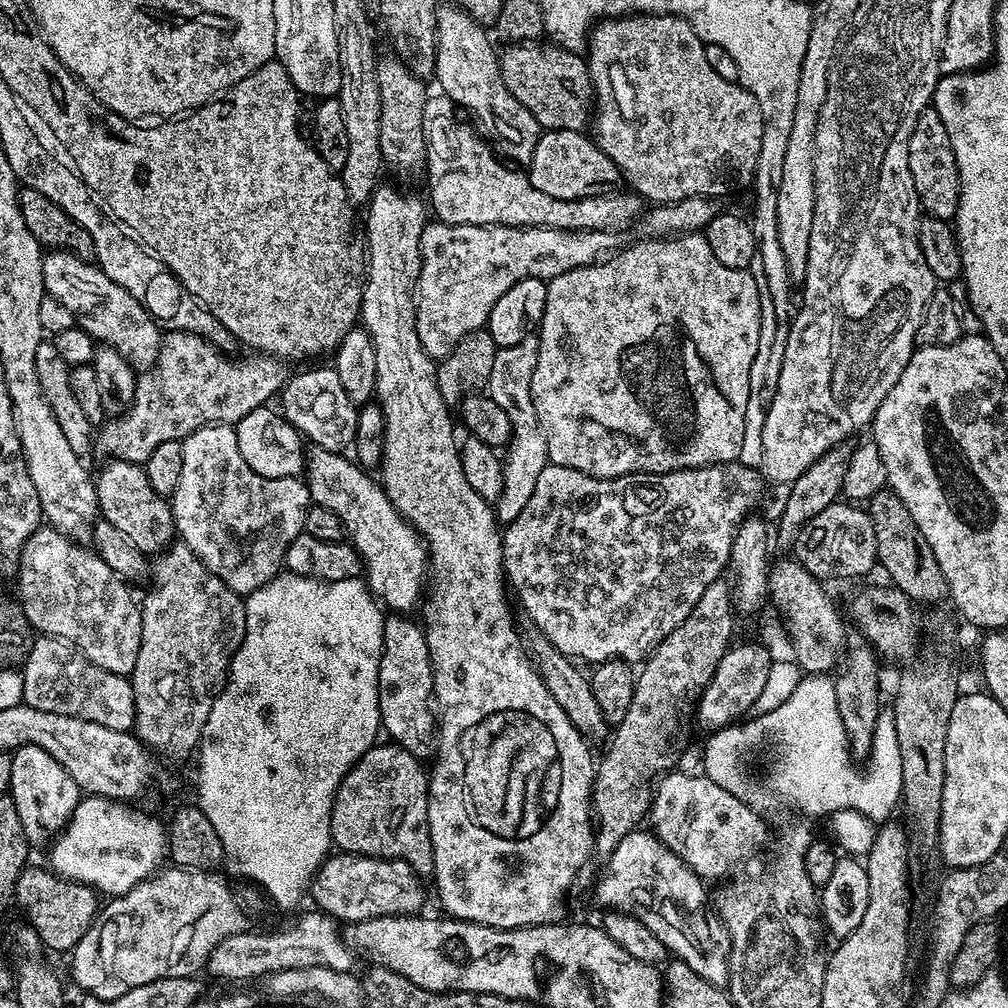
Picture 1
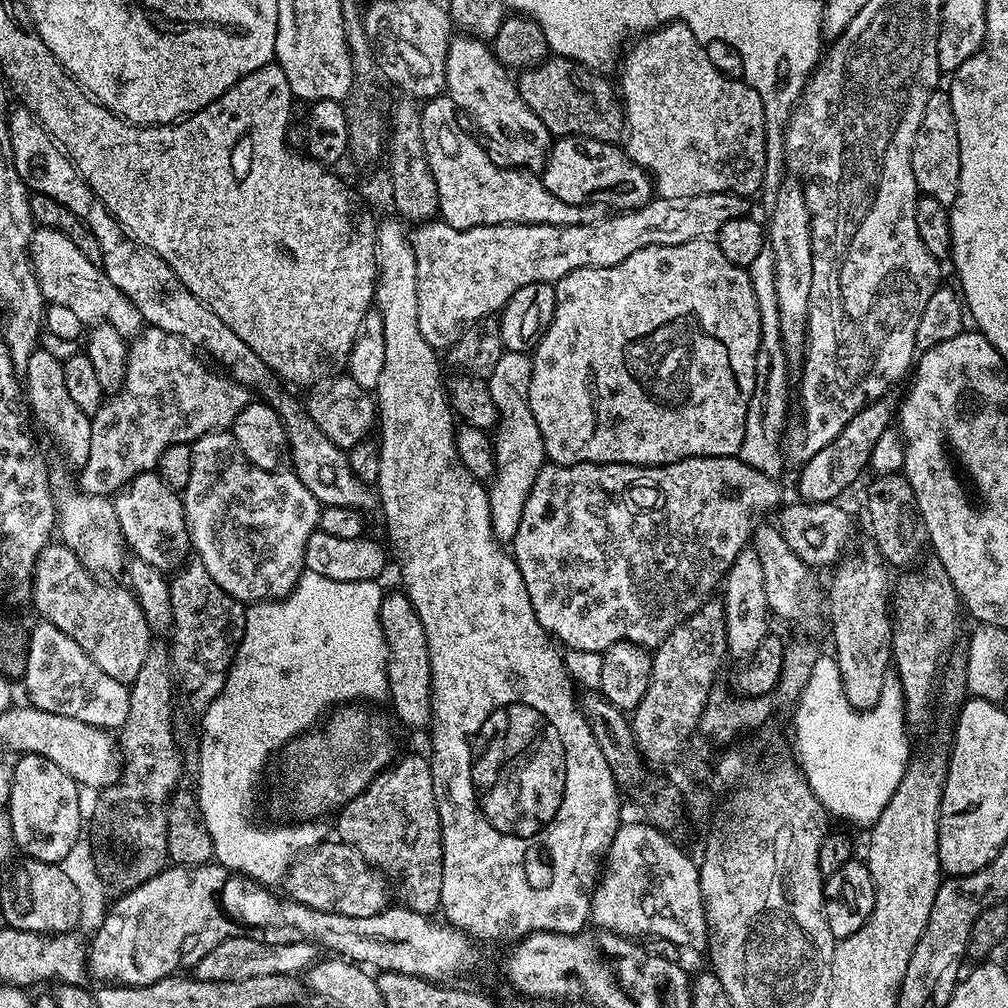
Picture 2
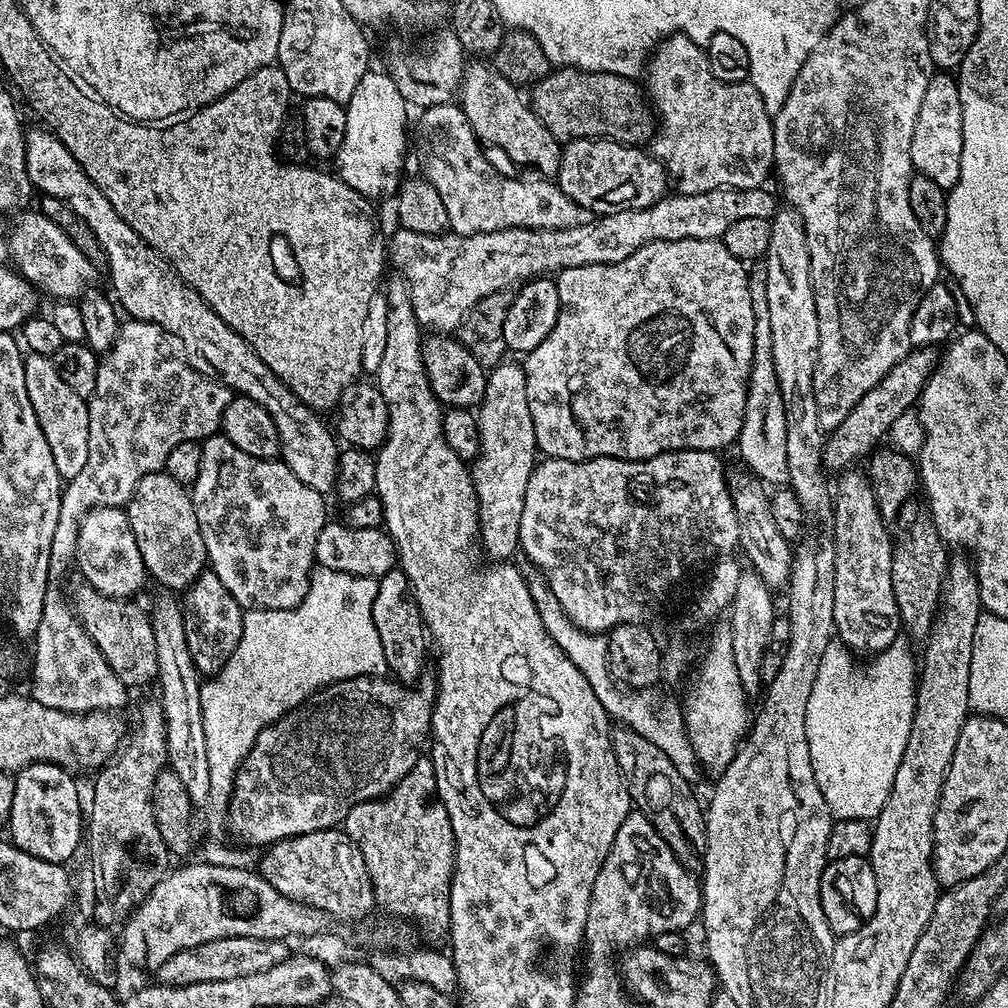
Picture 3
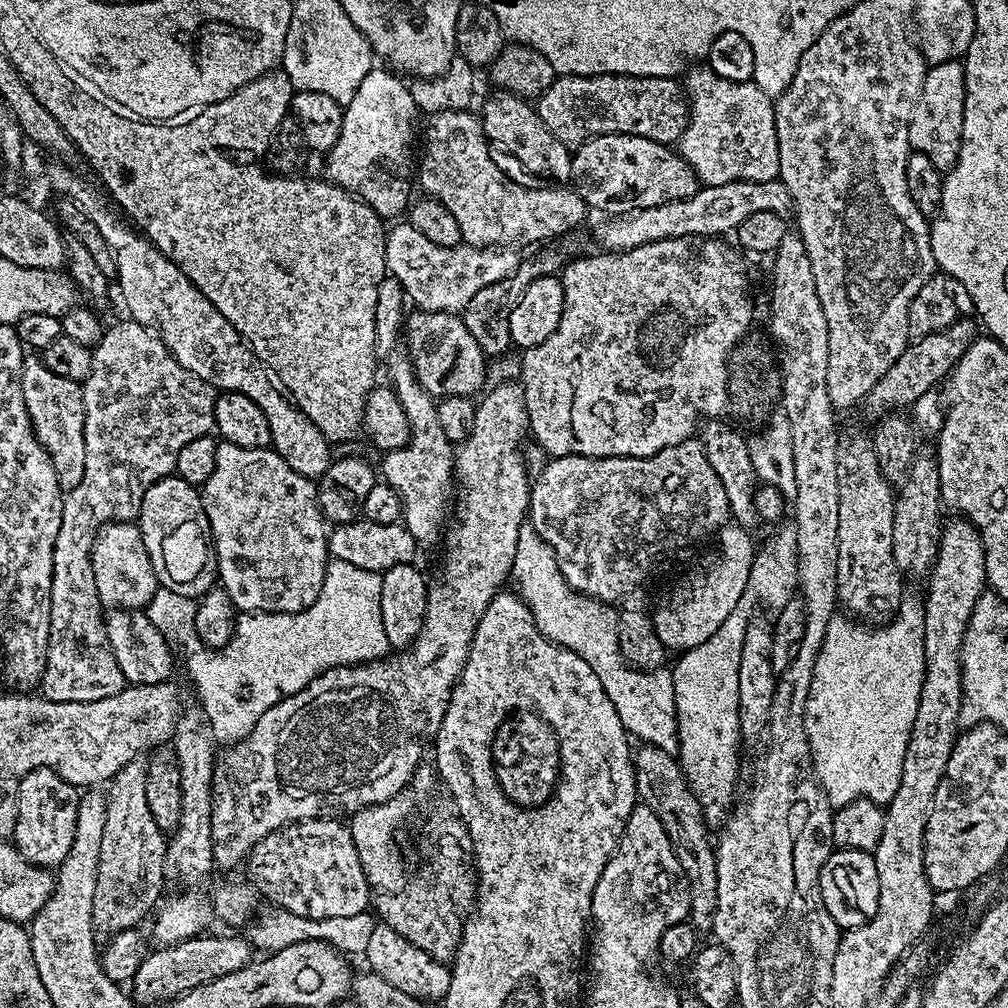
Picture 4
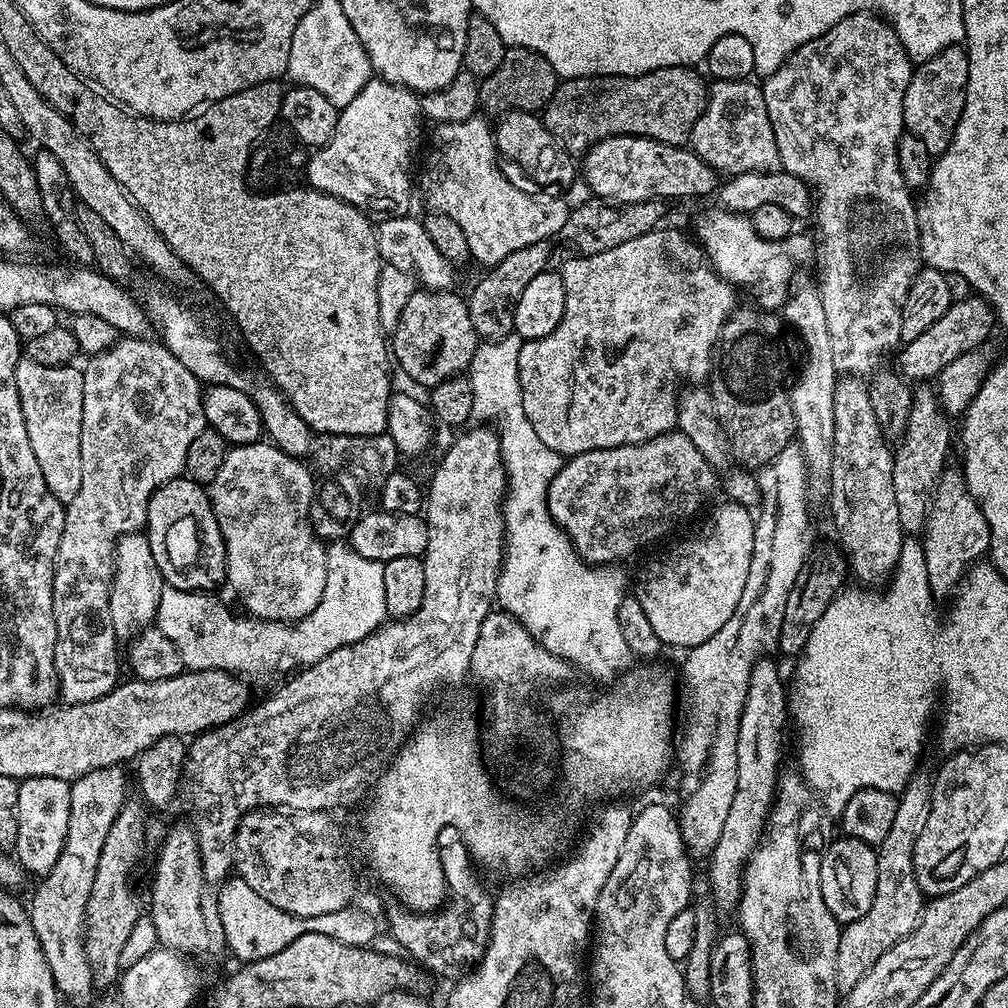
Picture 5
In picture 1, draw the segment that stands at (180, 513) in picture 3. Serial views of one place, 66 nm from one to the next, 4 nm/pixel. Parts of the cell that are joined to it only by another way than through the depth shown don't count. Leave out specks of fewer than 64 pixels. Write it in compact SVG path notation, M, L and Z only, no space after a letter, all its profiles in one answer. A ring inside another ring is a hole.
M109 459L107 463L108 465L94 476L99 515L108 521L110 526L120 530L142 553L163 552L176 536L171 503L150 486L150 480L146 478L141 465L114 459Z

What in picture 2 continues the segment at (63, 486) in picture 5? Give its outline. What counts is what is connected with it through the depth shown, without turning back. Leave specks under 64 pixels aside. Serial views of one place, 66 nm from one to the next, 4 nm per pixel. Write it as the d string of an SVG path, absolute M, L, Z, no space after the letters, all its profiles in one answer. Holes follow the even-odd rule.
M37 347L34 354L30 354L30 362L24 369L23 381L26 383L26 402L36 414L37 420L46 431L52 435L52 440L58 447L64 451L64 456L73 464L76 470L86 466L86 458L90 458L90 430L92 429L92 417L82 414L82 410L78 410L74 398L70 398L70 390L66 390L66 378L64 377L64 365L58 358L54 358L54 354L46 354L46 350Z

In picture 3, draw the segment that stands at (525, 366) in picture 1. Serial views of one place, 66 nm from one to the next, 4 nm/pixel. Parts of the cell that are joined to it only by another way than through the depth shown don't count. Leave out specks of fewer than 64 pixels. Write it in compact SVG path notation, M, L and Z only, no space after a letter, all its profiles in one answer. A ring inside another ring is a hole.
M501 362L487 373L488 381L484 387L484 398L478 405L478 415L476 416L477 426L480 428L480 453L471 465L470 471L472 481L476 487L476 497L478 498L478 506L480 507L480 534L479 543L482 545L483 551L488 552L496 562L508 562L513 559L512 555L517 555L520 546L520 523L522 522L522 502L526 498L526 482L530 482L530 474L535 470L538 463L538 449L536 446L536 435L534 434L534 418L530 418L530 402L526 398L526 374L523 367L519 363L508 364L509 362Z

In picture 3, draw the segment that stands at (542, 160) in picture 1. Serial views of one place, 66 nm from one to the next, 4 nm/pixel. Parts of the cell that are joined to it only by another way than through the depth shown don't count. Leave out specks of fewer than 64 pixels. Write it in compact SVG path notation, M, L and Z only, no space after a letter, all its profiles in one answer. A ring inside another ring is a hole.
M607 138L569 140L561 149L556 183L575 204L590 209L596 216L644 209L664 198L670 178L664 164L640 148L643 147Z

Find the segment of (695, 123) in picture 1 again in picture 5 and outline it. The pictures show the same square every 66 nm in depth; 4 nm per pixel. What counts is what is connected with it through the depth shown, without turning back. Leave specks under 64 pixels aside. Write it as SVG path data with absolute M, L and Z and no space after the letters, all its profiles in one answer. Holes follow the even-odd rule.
M716 80L708 93L708 105L692 131L690 148L719 174L737 176L743 172L770 172L779 165L778 142L766 110L766 98L759 83L746 80Z

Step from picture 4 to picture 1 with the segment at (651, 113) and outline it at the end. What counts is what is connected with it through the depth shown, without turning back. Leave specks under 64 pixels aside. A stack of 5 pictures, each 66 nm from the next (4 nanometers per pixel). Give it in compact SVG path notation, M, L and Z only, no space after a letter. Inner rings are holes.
M551 42L512 44L499 53L500 77L504 85L534 114L544 130L574 130L589 127L588 111L594 108L592 80L588 77L588 65L580 52L571 52Z

